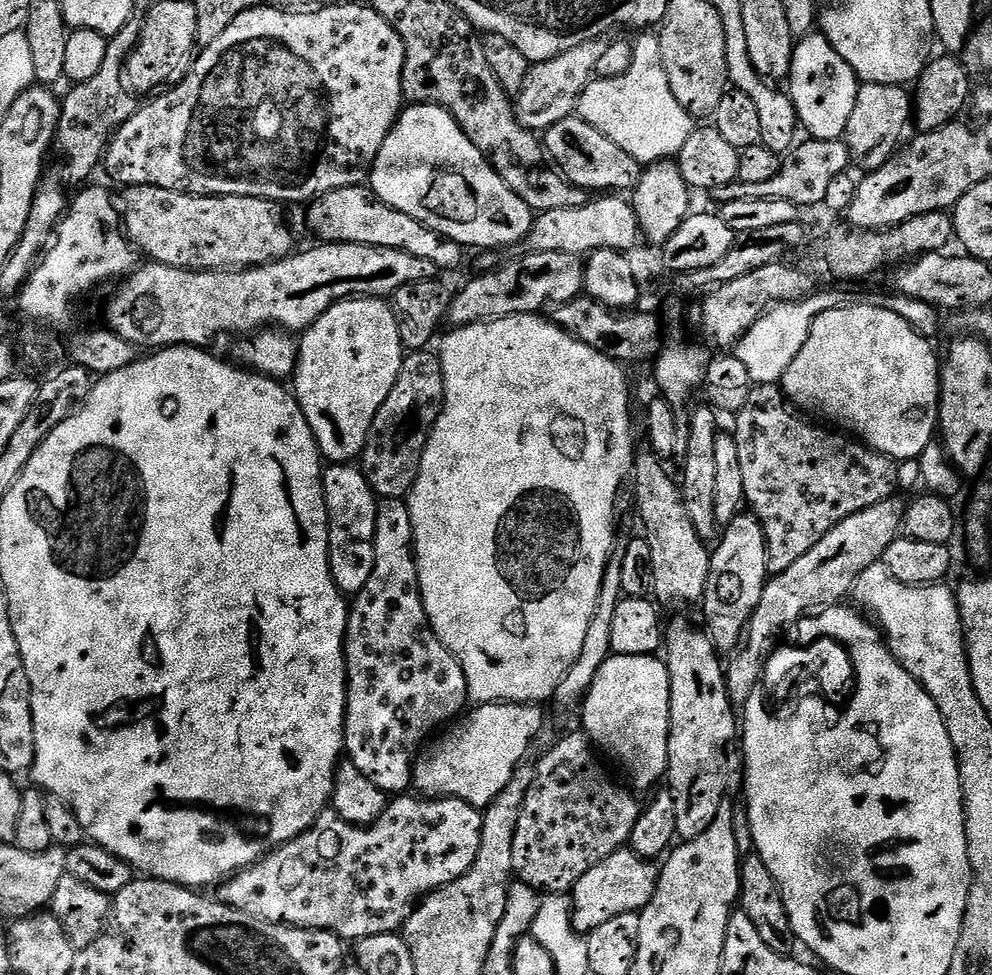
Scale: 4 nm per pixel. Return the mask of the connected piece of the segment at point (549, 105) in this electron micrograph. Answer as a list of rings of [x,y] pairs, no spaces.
[[[603,39],[582,42],[582,46],[574,46],[546,62],[532,64],[526,82],[522,82],[522,90],[514,96],[516,121],[528,131],[540,134],[554,126],[554,122],[562,122],[562,118],[573,115],[580,103],[580,95],[597,75],[596,67],[608,52],[604,43]]]

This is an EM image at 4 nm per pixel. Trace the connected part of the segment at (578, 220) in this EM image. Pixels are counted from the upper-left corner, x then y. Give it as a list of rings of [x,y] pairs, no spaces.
[[[600,194],[590,198],[582,206],[562,206],[562,210],[546,210],[533,219],[526,244],[534,252],[565,252],[571,256],[587,257],[598,250],[614,250],[625,254],[631,253],[636,243],[641,243],[640,223],[631,203],[620,194]]]

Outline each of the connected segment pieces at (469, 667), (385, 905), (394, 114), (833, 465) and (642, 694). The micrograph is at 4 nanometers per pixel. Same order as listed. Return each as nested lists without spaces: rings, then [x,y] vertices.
[[[517,314],[451,329],[444,345],[438,348],[444,375],[444,405],[424,447],[418,478],[406,497],[418,582],[428,621],[445,648],[456,655],[466,674],[469,697],[476,704],[531,704],[555,697],[558,682],[562,682],[578,654],[582,654],[582,642],[586,639],[590,618],[594,618],[602,578],[614,547],[612,523],[616,520],[620,483],[623,480],[625,483],[631,473],[638,451],[632,437],[632,388],[624,373],[625,365],[586,346],[563,332],[551,319],[544,318],[540,314]]]
[[[397,795],[387,801],[385,811],[368,827],[348,824],[335,811],[326,810],[307,832],[287,840],[258,863],[224,880],[218,888],[218,899],[264,920],[296,924],[299,928],[327,928],[345,942],[358,942],[374,934],[399,933],[421,898],[454,882],[454,878],[462,878],[474,866],[483,825],[481,809],[454,796]]]
[[[328,4],[313,12],[287,12],[284,8],[257,6],[238,14],[218,38],[199,49],[200,57],[196,56],[191,61],[192,69],[183,73],[184,81],[177,88],[169,92],[161,91],[157,100],[138,107],[135,114],[115,130],[102,160],[104,171],[114,183],[130,188],[145,184],[158,186],[162,190],[189,192],[195,196],[245,196],[277,202],[289,200],[292,204],[299,200],[311,202],[330,190],[364,184],[369,179],[372,164],[378,158],[378,150],[382,150],[382,142],[386,142],[388,131],[396,125],[405,103],[402,66],[406,58],[398,30],[394,30],[394,26],[386,22],[386,18],[382,18],[382,14],[378,14],[375,8],[364,4]]]
[[[758,384],[752,387],[749,397],[743,403],[740,412],[735,413],[734,416],[734,420],[736,420],[734,435],[736,437],[736,445],[738,446],[738,459],[742,462],[744,502],[750,509],[751,515],[758,518],[758,522],[764,531],[764,541],[766,541],[766,550],[768,551],[768,570],[772,574],[787,570],[793,562],[798,562],[798,558],[802,558],[802,554],[806,554],[806,550],[813,548],[835,524],[842,522],[846,518],[850,518],[850,514],[858,514],[878,502],[889,499],[895,493],[892,491],[896,488],[897,465],[889,456],[884,456],[882,453],[868,447],[868,445],[860,443],[855,438],[849,438],[839,431],[836,431],[837,433],[827,432],[826,429],[819,428],[816,424],[807,424],[803,419],[807,420],[803,415],[797,414],[790,407],[789,401],[786,399],[780,384]]]
[[[659,655],[609,656],[584,695],[583,712],[584,735],[628,771],[633,789],[655,789],[655,784],[665,779],[670,742],[670,674]]]

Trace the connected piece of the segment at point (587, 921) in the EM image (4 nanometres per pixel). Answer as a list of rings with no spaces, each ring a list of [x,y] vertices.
[[[625,846],[620,851],[610,854],[602,862],[598,862],[573,886],[570,899],[572,901],[572,925],[577,932],[587,934],[598,930],[610,918],[618,918],[618,914],[639,912],[654,898],[656,883],[660,877],[657,865],[651,859],[633,852]]]

